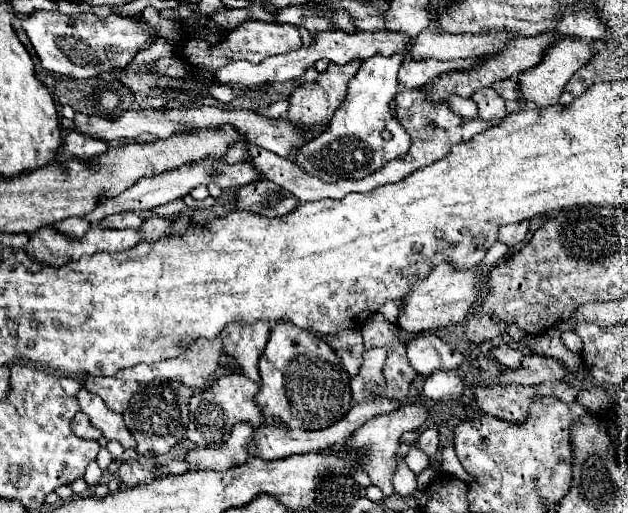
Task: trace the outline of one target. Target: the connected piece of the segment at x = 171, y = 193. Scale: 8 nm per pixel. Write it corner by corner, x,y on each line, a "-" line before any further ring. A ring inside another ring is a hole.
233,143
233,147
227,149
227,155
221,157
221,159
201,159
197,163
189,163
185,167
179,167
175,171
169,171
169,173
161,173
161,175
153,175
153,177
145,177
145,179
139,179
137,183
133,183
133,187
129,187
127,191
123,191
121,195
115,195
115,197
109,197
109,199
101,199
97,203
97,207
85,215
85,217
69,217
57,225
53,225
57,231
65,233
65,235
73,235
73,237
83,237
87,233
87,229
91,229
91,225
97,225
101,219
105,219
107,215
113,215
113,213
123,213
123,211
149,211
153,207
159,207
159,205
165,205
169,201
175,201
179,197
185,197
191,189
199,187
199,185
209,185
213,183
213,175
215,175
215,167
219,163
227,163
227,165
233,165
233,163
241,163
241,161
247,161
249,159
249,145
247,143

